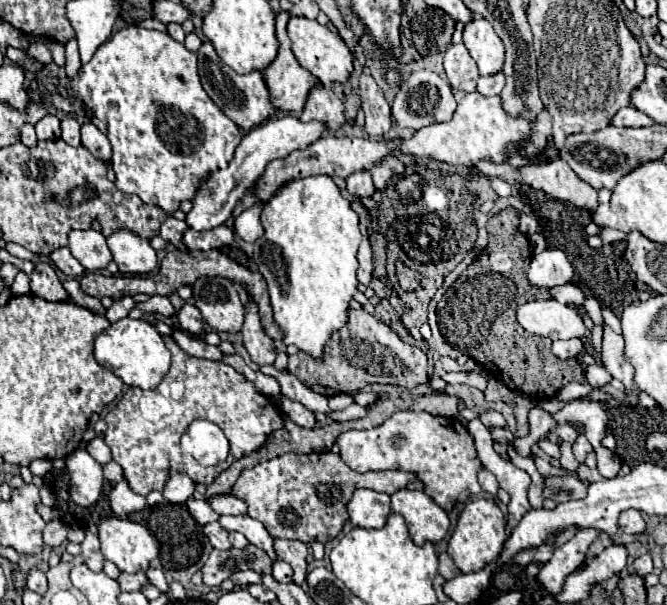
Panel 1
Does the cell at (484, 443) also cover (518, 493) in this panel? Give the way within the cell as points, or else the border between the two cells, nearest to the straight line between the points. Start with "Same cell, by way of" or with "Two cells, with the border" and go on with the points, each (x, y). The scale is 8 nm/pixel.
Same cell, by way of (504, 468)

